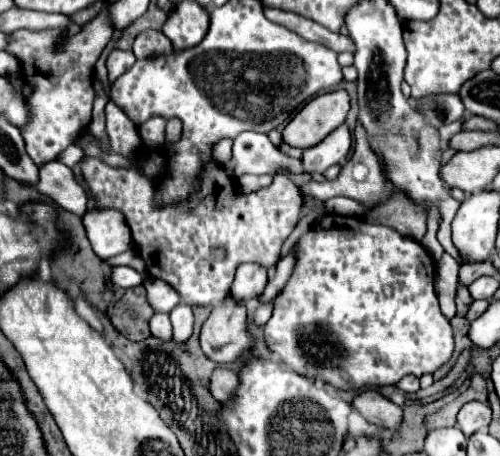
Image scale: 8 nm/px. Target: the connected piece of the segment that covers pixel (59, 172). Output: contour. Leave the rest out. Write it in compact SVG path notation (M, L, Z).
M59 160L41 166L41 180L35 188L77 216L83 216L87 210L85 190L75 182L71 168Z

